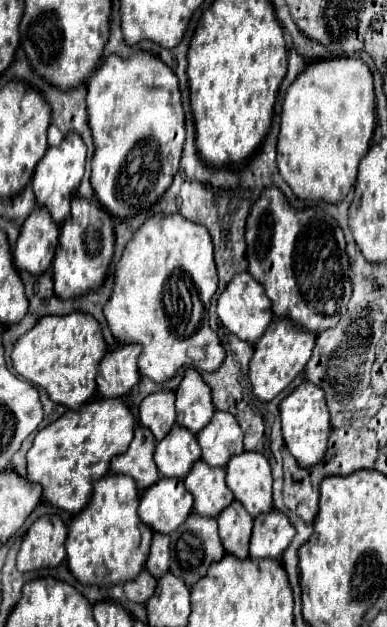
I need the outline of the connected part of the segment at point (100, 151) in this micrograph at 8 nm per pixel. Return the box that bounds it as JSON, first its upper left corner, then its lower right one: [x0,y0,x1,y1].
[87,52,185,218]

